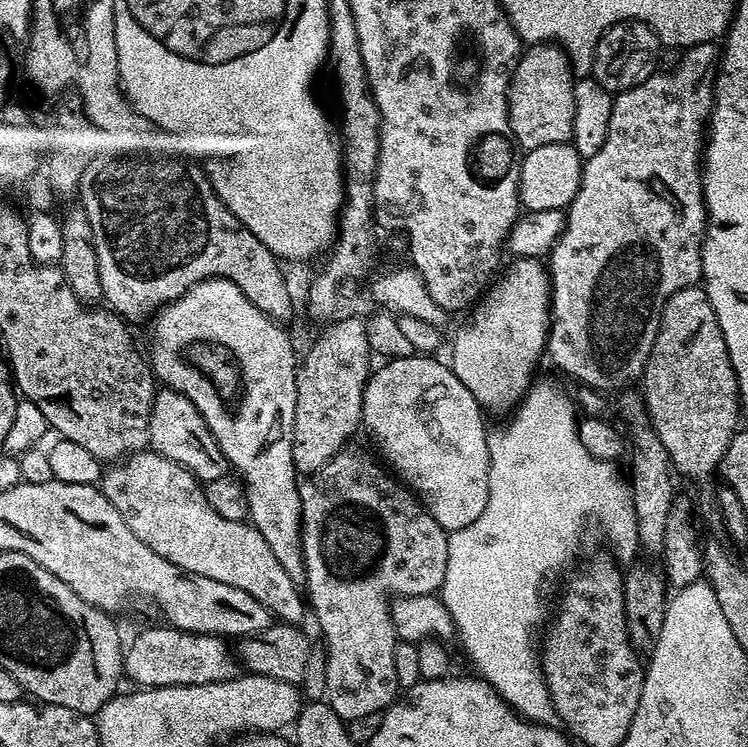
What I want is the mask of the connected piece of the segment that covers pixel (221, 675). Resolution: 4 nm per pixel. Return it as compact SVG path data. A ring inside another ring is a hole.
M171 626L144 628L124 648L123 675L133 680L133 685L145 688L170 686L202 686L210 682L226 682L241 675L235 651L228 649L229 641L218 636L197 632L183 632Z

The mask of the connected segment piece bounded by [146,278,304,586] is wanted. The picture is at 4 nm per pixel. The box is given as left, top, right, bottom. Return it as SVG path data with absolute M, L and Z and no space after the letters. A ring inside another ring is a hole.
M219 278L203 280L188 288L177 300L163 305L155 313L151 324L152 345L146 348L146 352L153 376L161 385L186 394L186 398L198 406L198 414L206 418L206 426L228 459L231 471L243 483L248 495L248 520L252 527L262 534L262 538L266 538L266 546L270 546L274 558L282 562L282 570L290 574L295 584L303 585L302 502L292 453L294 406L298 402L298 352L296 356L292 340L284 329L287 327L262 314L262 310L258 310L258 306L254 306L254 302L250 302L250 298L234 286L234 282Z

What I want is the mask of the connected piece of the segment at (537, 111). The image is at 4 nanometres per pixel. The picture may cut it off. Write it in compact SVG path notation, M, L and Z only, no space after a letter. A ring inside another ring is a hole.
M534 44L523 49L508 82L508 117L512 137L521 149L566 144L574 130L574 86L572 64L556 44Z

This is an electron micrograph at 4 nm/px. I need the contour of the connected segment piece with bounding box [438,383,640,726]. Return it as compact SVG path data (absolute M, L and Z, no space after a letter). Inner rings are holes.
M539 384L516 405L509 424L493 427L488 433L490 466L486 510L482 510L470 526L448 533L446 578L438 595L446 610L450 610L458 641L469 662L476 666L475 671L519 716L534 724L552 726L558 717L544 681L544 671L540 668L538 651L538 637L549 615L548 587L579 554L584 531L591 524L597 524L604 531L621 561L637 559L640 539L629 481L620 477L615 463L600 461L586 452L577 432L578 408L573 397L552 384Z

